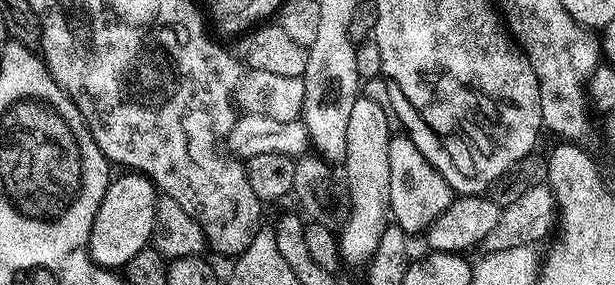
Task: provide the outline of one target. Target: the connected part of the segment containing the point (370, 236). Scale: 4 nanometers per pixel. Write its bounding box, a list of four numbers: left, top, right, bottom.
[338,95,392,269]

